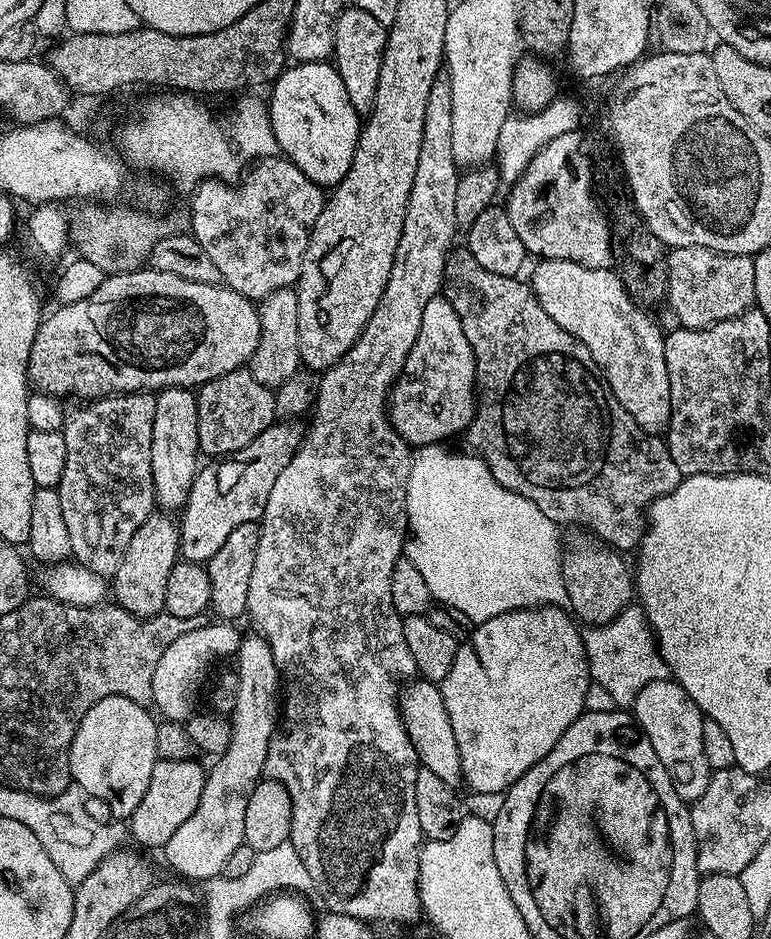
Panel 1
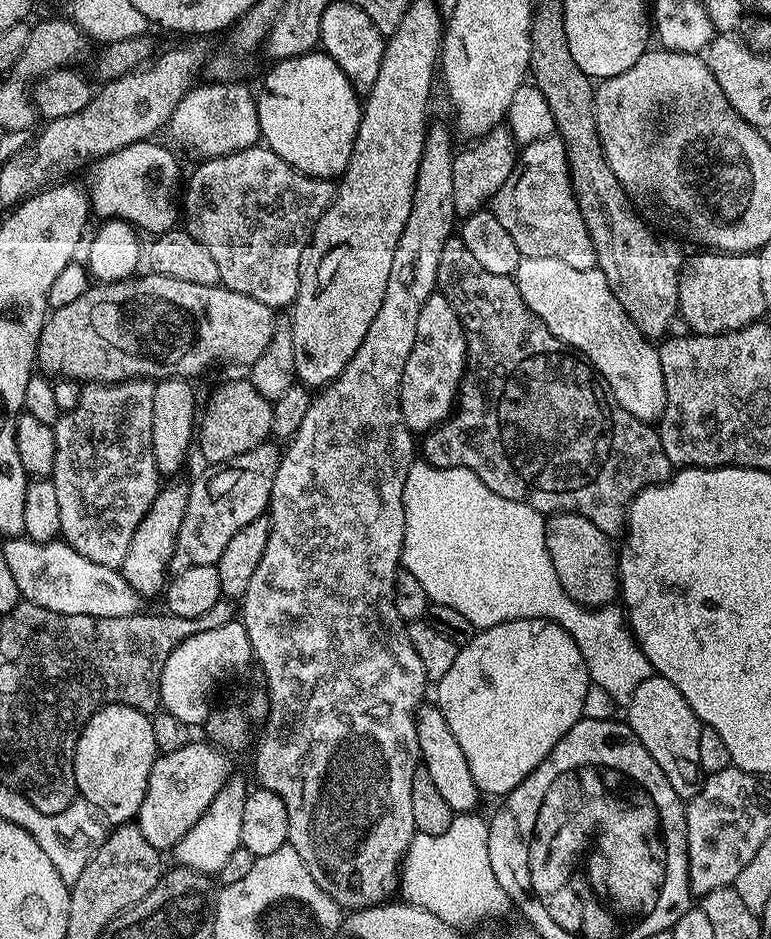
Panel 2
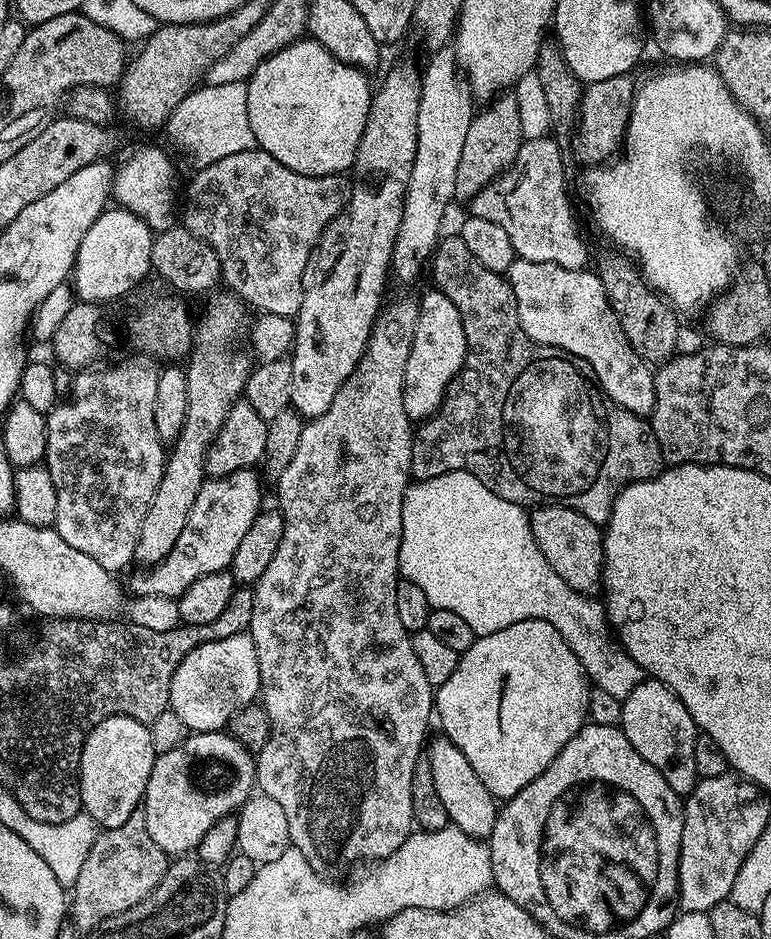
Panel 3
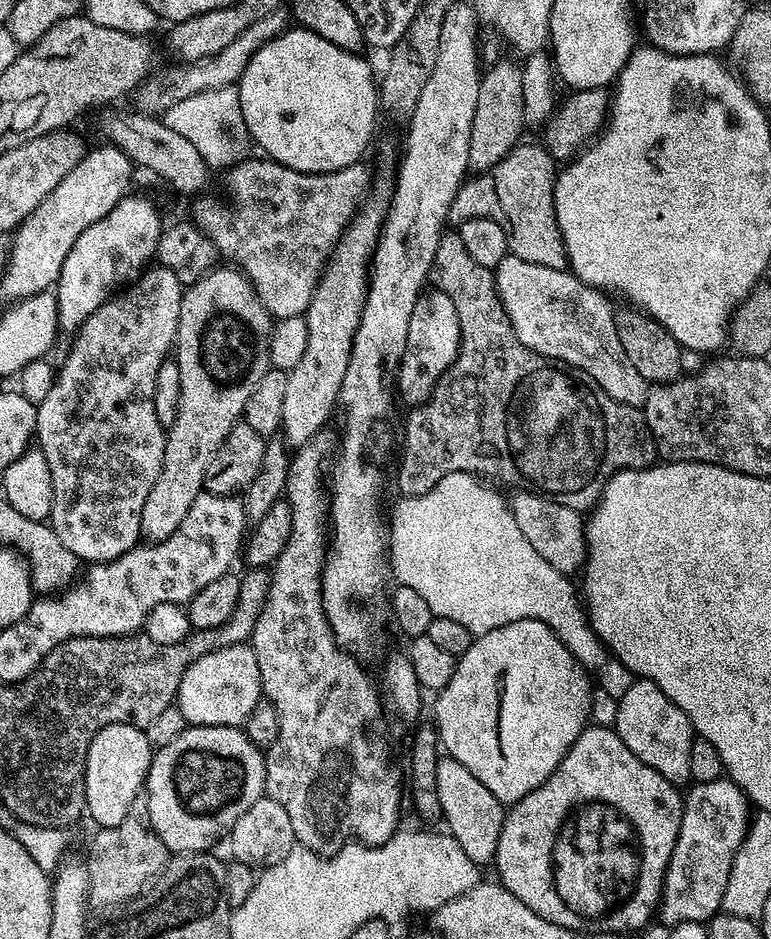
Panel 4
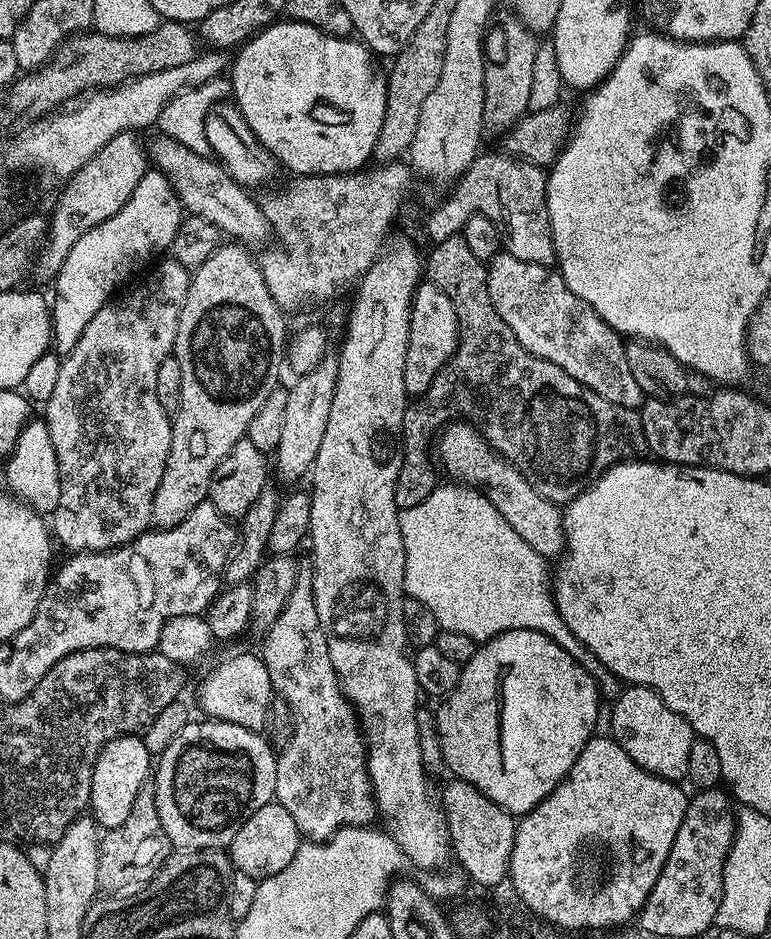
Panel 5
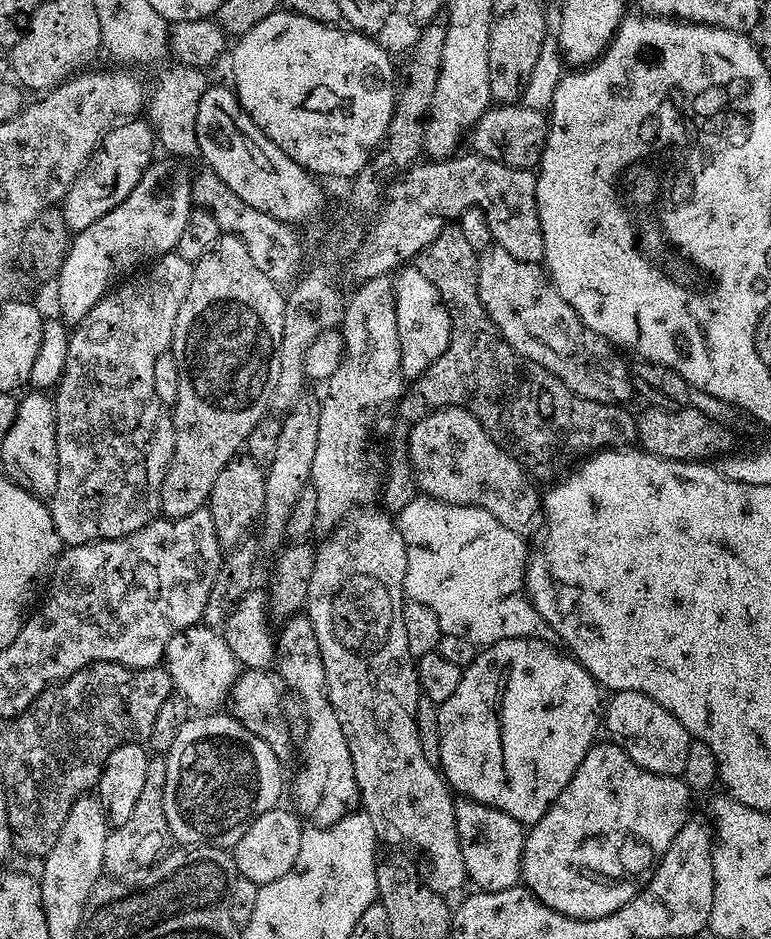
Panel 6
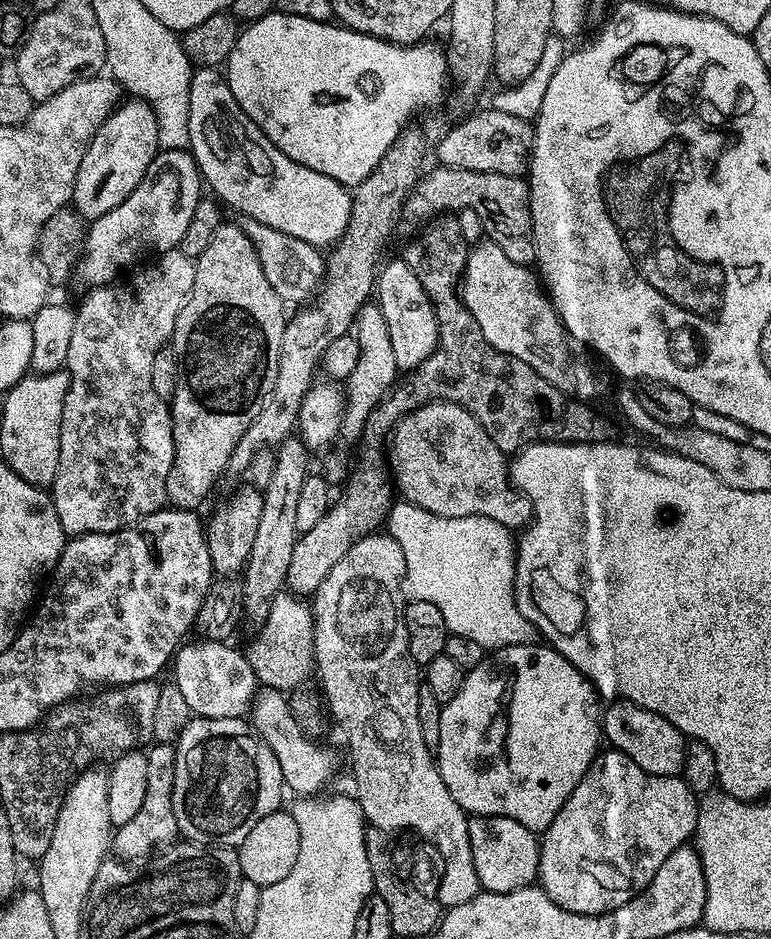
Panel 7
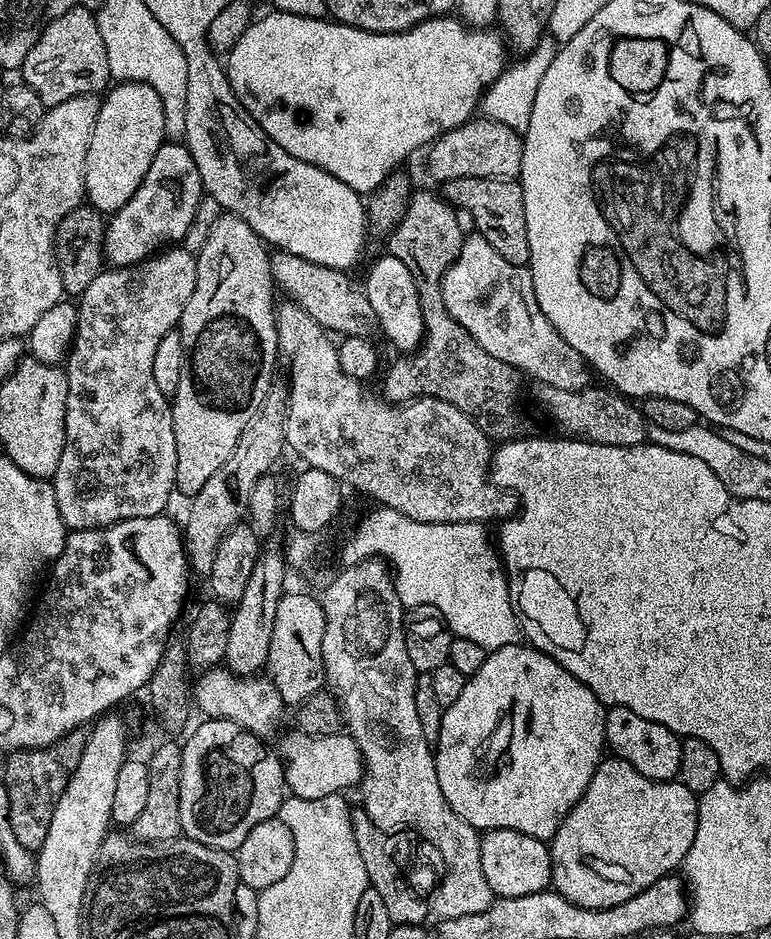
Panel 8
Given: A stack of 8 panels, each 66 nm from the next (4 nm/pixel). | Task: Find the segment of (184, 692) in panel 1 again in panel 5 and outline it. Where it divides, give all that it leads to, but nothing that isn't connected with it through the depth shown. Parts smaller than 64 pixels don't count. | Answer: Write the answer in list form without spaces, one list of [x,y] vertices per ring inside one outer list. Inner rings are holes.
[[[240,652],[224,660],[200,684],[200,708],[205,717],[214,720],[235,720],[238,726],[260,730],[269,723],[272,711],[268,671],[259,655]]]

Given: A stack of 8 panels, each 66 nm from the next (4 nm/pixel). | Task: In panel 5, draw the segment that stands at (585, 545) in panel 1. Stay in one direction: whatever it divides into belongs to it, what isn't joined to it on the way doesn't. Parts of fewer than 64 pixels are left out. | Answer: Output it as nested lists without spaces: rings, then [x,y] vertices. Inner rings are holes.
[[[449,422],[439,429],[439,436],[440,445],[437,448],[435,445],[434,452],[438,457],[439,467],[440,464],[444,467],[444,472],[448,475],[445,477],[449,481],[483,492],[485,498],[498,510],[498,514],[502,514],[506,522],[514,526],[518,538],[525,540],[540,556],[559,557],[565,551],[564,513],[561,505],[538,494],[535,486],[505,456],[498,455],[489,446],[484,435],[474,425],[467,422]]]

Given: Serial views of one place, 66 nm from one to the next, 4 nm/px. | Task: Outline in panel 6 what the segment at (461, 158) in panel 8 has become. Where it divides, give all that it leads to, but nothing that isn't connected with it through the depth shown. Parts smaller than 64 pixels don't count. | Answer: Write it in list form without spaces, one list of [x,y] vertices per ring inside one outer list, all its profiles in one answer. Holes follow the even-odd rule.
[[[508,102],[503,106],[489,107],[470,133],[471,151],[477,156],[503,162],[511,168],[535,169],[544,153],[548,137],[548,117],[541,109],[527,108],[523,102]]]

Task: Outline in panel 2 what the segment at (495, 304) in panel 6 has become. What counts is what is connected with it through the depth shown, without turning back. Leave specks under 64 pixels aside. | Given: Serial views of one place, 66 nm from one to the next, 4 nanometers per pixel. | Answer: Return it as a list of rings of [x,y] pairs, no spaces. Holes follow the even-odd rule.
[[[524,258],[514,279],[528,309],[554,338],[566,342],[592,363],[622,410],[639,420],[659,421],[666,406],[660,349],[636,329],[599,267],[574,270],[574,266],[558,262],[558,258]]]

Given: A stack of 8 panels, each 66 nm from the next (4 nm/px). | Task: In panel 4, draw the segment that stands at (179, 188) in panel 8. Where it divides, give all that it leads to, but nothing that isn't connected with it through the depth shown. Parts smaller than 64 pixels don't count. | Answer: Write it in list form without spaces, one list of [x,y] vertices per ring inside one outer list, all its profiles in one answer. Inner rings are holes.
[[[129,194],[121,198],[106,218],[94,222],[94,226],[74,242],[54,285],[60,331],[56,333],[56,343],[44,355],[43,360],[49,366],[59,370],[70,354],[74,333],[83,326],[86,318],[90,318],[98,306],[112,299],[117,290],[131,285],[149,267],[155,257],[161,231],[159,210],[146,197]]]

